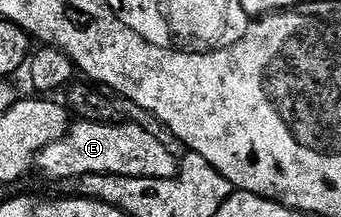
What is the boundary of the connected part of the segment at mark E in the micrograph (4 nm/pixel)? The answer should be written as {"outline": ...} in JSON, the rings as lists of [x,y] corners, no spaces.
{"outline":[[[77,120],[59,140],[47,144],[39,151],[35,159],[35,170],[45,178],[70,178],[70,180],[76,180],[88,174],[113,174],[116,178],[176,178],[179,158],[165,145],[164,141],[156,139],[134,122],[122,121],[120,124],[114,124]]]}

